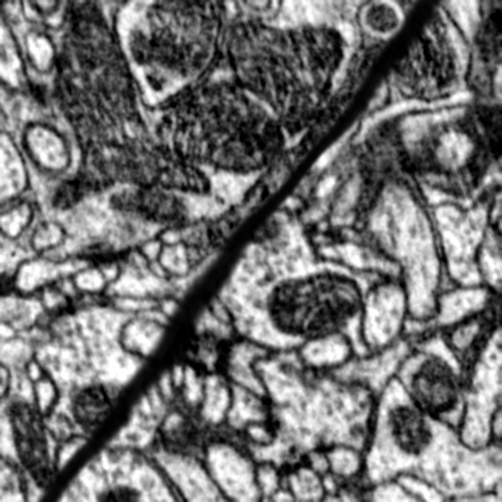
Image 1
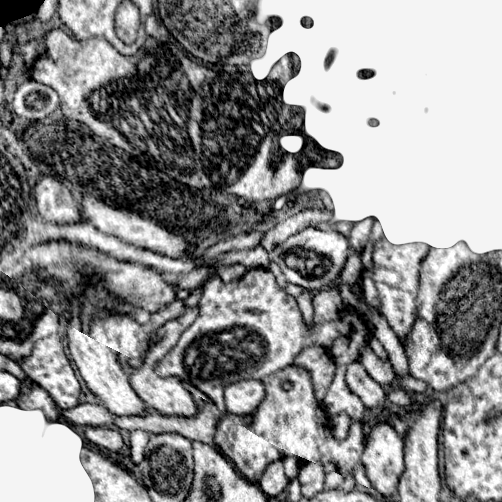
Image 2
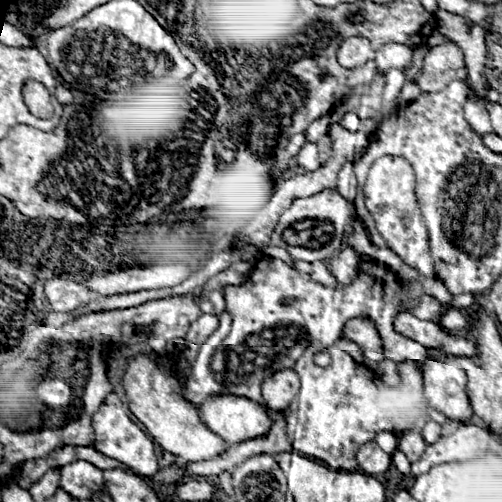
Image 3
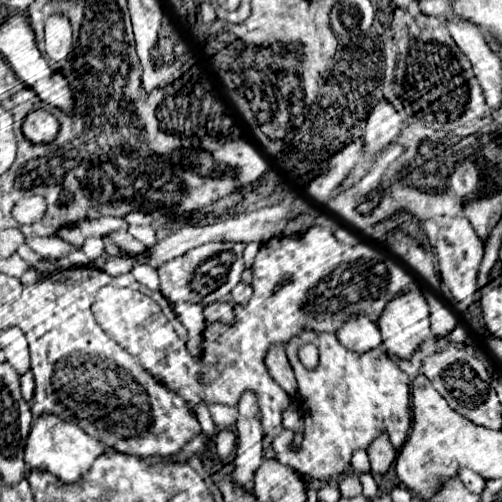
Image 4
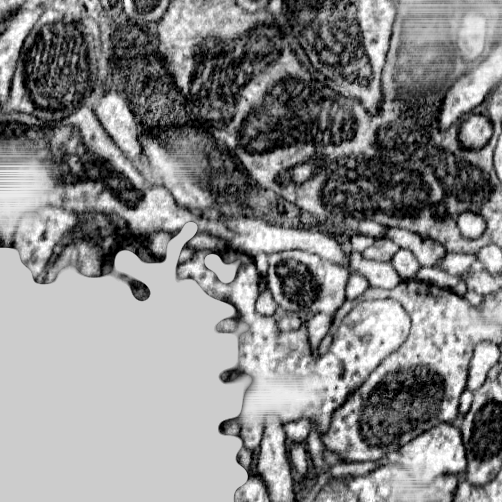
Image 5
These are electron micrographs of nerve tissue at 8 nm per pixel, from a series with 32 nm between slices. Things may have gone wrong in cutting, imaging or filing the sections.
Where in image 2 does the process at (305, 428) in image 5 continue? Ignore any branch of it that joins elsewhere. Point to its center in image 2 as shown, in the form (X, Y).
(381, 372)

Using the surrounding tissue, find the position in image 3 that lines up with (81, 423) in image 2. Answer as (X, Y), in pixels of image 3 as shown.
(171, 486)

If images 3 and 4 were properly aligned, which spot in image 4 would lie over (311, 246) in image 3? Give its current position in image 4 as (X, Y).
(224, 279)

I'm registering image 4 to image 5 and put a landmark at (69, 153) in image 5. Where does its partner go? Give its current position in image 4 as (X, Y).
(426, 161)

